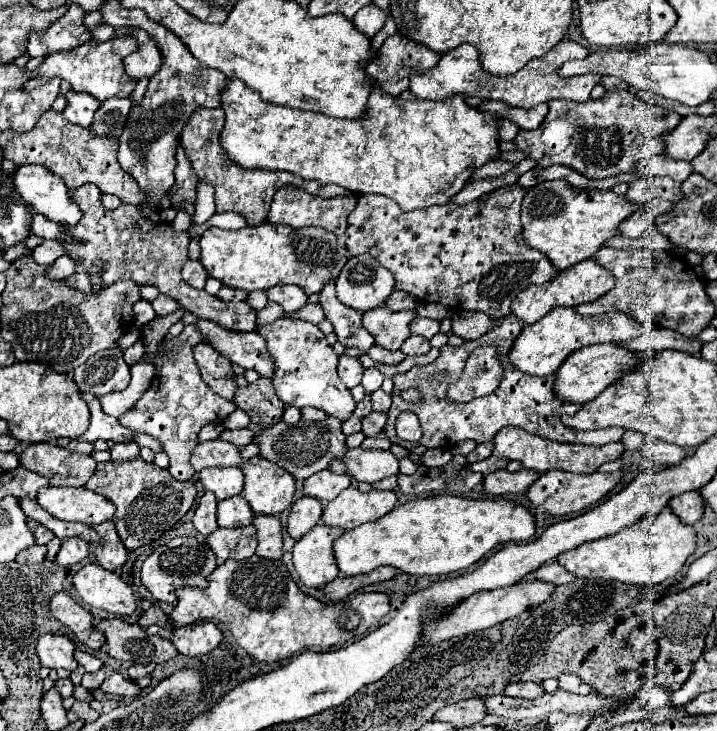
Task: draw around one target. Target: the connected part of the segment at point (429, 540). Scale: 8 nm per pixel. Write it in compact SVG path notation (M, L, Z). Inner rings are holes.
M436 495L412 499L378 521L346 531L334 541L334 553L344 575L370 573L380 565L392 565L410 575L448 575L468 569L498 545L528 541L536 533L534 525L534 515L512 499Z

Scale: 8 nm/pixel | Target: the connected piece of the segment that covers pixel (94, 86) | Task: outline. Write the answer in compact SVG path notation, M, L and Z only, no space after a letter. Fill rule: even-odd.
M116 37L116 39L106 41L106 43L90 41L84 47L76 47L74 51L50 55L38 67L40 77L32 79L30 83L26 83L26 91L38 87L42 77L50 77L50 79L52 77L60 77L60 79L68 81L76 93L90 93L98 101L106 101L110 97L130 97L130 93L132 93L134 87L132 87L132 79L124 71L124 59L132 51L136 51L136 49L138 49L138 43L136 43L134 37L122 37L122 39Z

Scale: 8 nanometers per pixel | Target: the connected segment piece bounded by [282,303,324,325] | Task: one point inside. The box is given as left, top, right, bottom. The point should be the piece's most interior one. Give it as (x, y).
(314, 313)

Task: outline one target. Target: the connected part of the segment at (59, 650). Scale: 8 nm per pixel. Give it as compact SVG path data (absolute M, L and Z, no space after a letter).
M46 633L38 639L36 643L36 651L40 657L42 667L50 667L50 669L66 669L66 671L74 671L78 667L76 659L74 659L74 641L64 637L64 635L54 635L54 633Z

